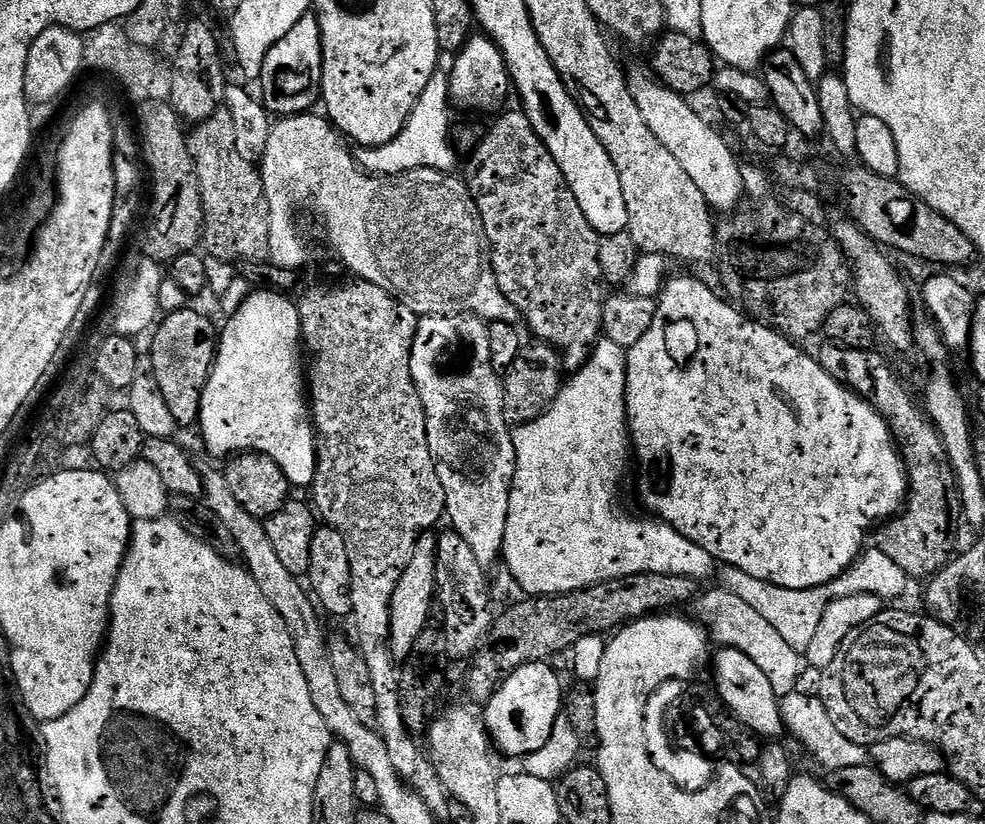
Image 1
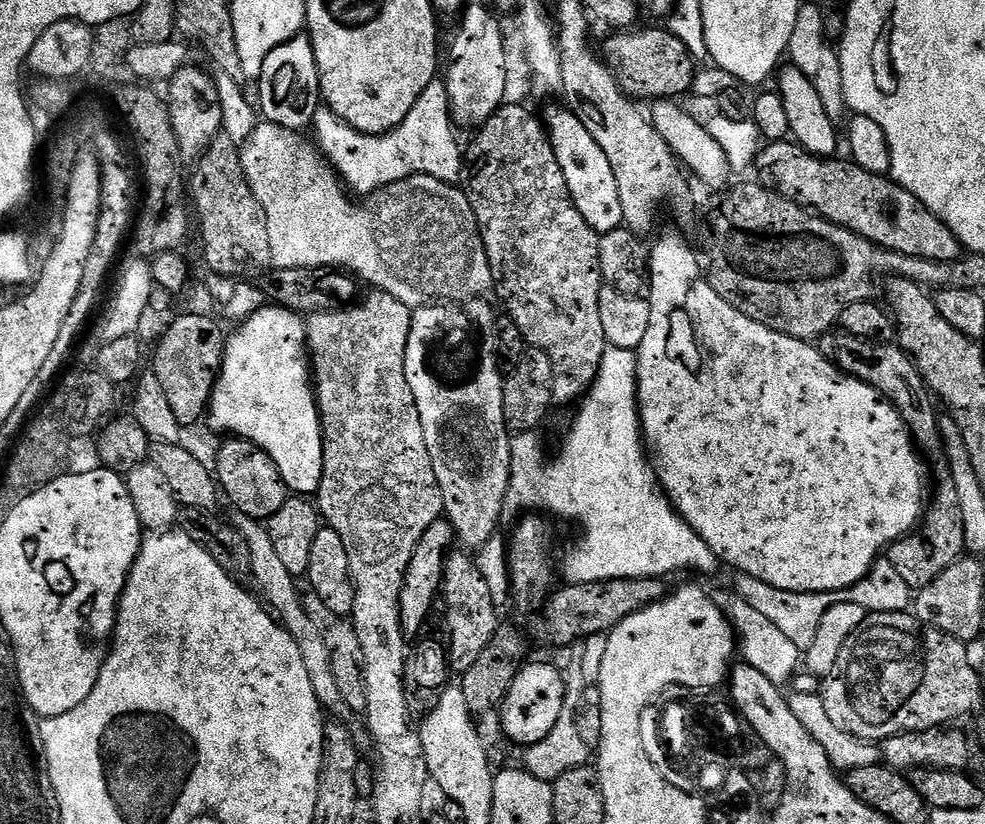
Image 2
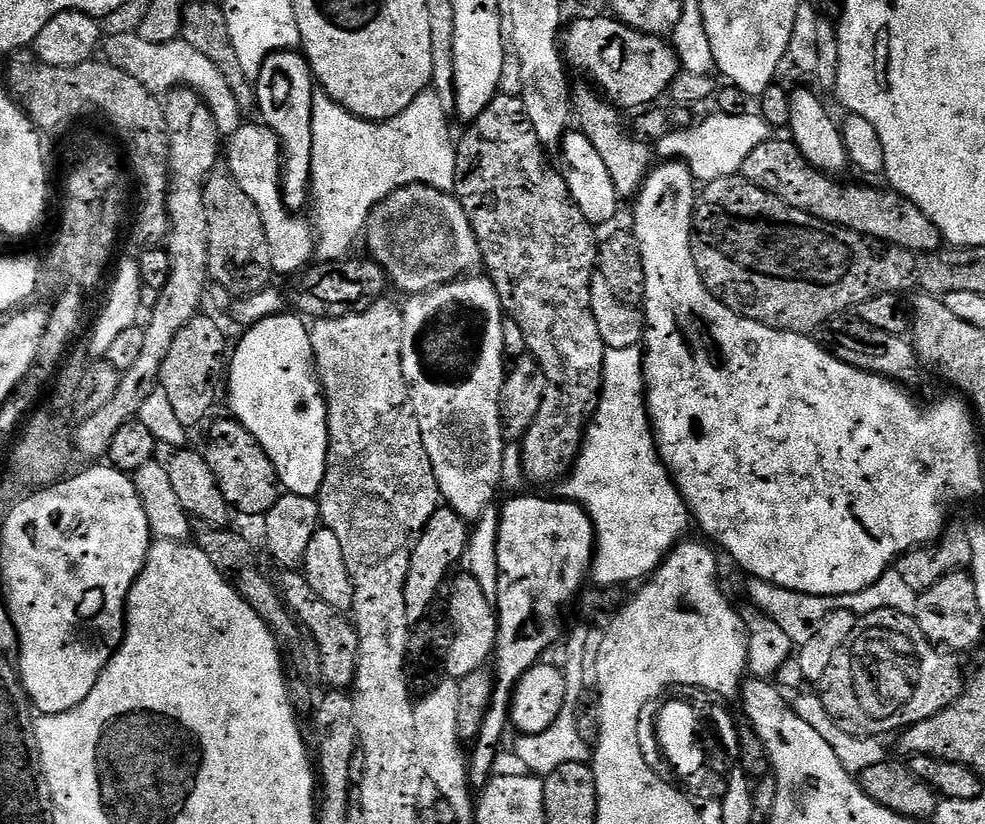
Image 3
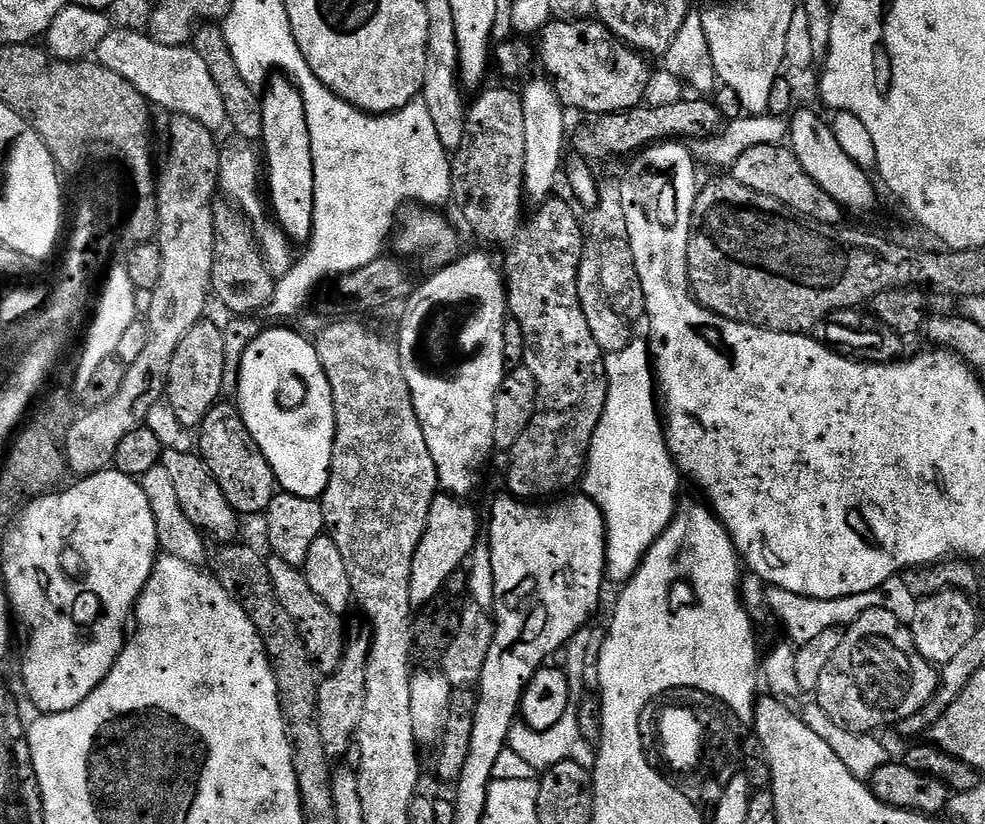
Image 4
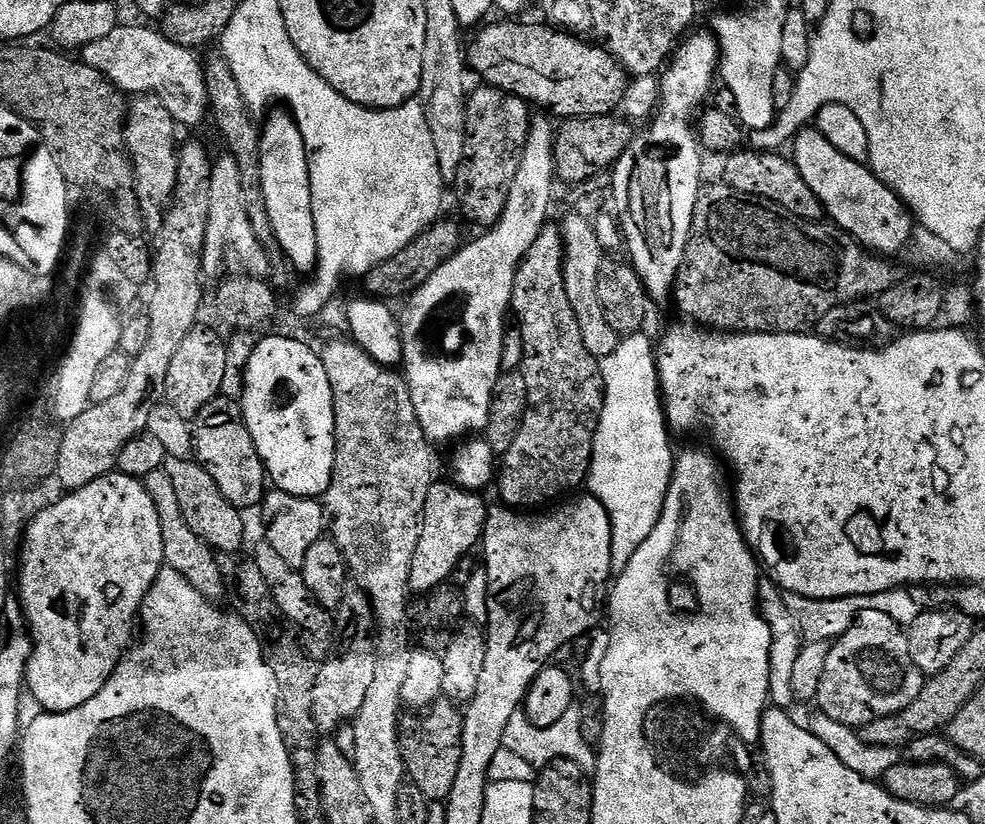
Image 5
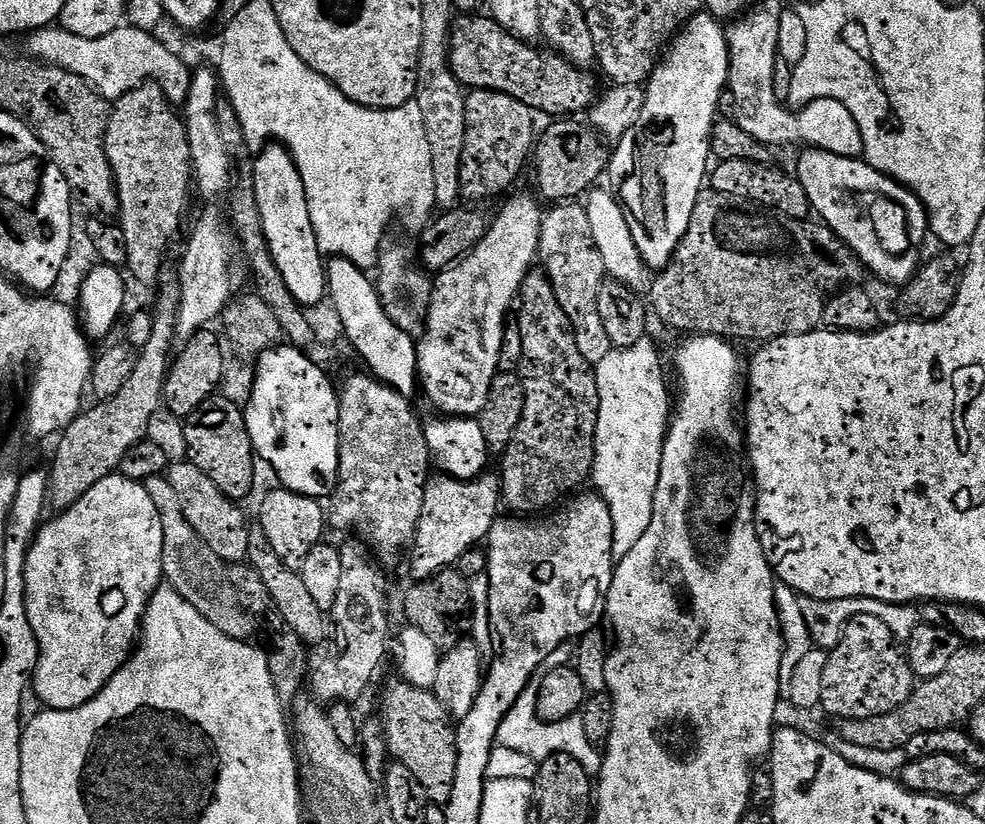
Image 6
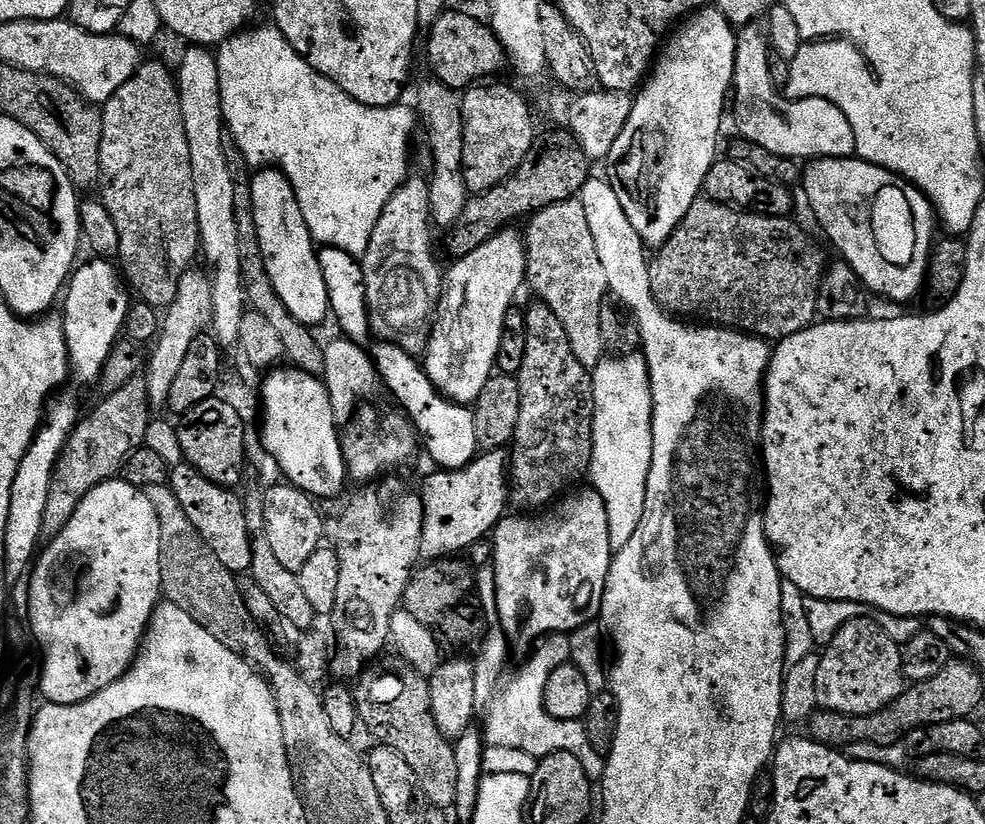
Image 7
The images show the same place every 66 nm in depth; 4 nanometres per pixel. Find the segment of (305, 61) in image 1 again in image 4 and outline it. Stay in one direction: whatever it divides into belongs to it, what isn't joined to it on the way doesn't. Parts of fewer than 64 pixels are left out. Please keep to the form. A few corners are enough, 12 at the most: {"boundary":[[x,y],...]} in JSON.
{"boundary":[[268,77],[262,160],[275,223],[314,226],[314,158],[300,89]]}

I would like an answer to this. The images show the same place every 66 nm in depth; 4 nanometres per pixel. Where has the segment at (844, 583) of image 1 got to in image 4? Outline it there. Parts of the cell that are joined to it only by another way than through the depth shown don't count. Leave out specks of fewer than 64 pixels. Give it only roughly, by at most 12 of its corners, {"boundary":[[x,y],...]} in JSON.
{"boundary":[[903,578],[823,600],[769,587],[767,606],[799,646],[884,608],[911,622],[918,597]]}

